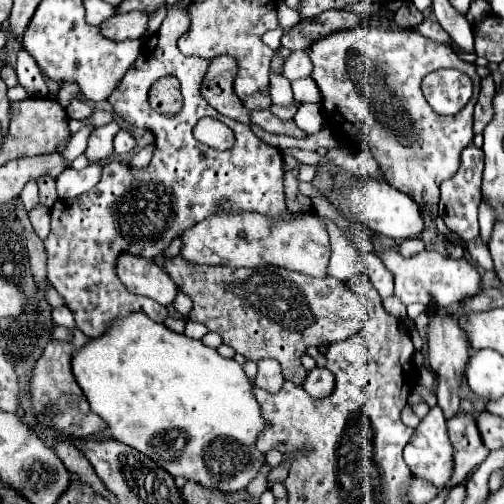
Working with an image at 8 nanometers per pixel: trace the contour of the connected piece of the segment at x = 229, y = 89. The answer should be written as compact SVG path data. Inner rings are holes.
M222 55L212 59L208 69L208 81L204 85L204 99L220 114L250 125L250 111L242 107L242 101L234 93L236 59Z

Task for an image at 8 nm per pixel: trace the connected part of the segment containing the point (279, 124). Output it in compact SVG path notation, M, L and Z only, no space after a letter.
M268 109L266 111L254 111L252 113L252 123L260 125L264 131L268 133L276 133L276 135L290 135L290 137L296 137L296 139L304 139L308 137L302 129L298 129L298 125L294 121L282 121L278 119L274 113L270 113Z

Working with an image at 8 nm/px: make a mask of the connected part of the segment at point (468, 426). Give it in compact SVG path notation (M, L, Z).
M460 411L458 415L454 415L454 419L448 421L448 435L450 441L454 445L454 477L448 483L448 487L454 487L458 483L464 481L464 477L476 469L486 455L490 453L484 443L482 437L478 435L478 427L474 423L474 417L470 413Z

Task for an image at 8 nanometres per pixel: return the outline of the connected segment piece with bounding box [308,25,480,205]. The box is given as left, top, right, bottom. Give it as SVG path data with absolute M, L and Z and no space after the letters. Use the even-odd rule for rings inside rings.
M358 25L358 27L346 29L346 31L338 31L338 33L334 33L334 35L326 35L326 37L322 37L322 39L314 41L314 43L310 45L310 49L308 49L308 57L310 57L312 65L314 65L314 69L312 69L312 79L316 81L320 93L322 93L322 107L324 107L324 113L326 113L326 115L332 115L332 117L328 119L328 127L340 127L342 133L346 133L347 137L358 139L358 149L364 147L370 149L372 155L374 155L374 159L376 159L378 165L382 167L382 171L384 171L388 183L392 183L398 191L406 193L408 197L412 197L412 199L414 199L416 203L420 203L420 205L434 205L434 203L438 203L438 197L440 197L440 183L446 181L446 179L450 179L450 177L458 171L458 167L460 167L460 153L462 153L464 147L468 147L468 145L472 143L472 137L474 137L474 131L472 131L472 113L474 113L474 105L476 105L474 99L478 99L478 93L480 93L480 77L476 75L474 65L462 61L448 45L442 45L442 43L436 43L436 41L432 41L432 39L426 39L426 37L422 37L420 33L414 33L414 31L386 33L386 31L374 29L374 27L370 27L370 25ZM434 69L456 69L456 71L466 73L466 75L472 79L472 83L474 83L474 95L472 95L470 103L466 103L466 107L464 107L460 113L456 113L456 115L438 115L438 113L434 113L434 109L432 109L432 107L428 105L428 101L424 99L424 95L422 95L422 91L420 91L420 81L422 81L424 75L432 73Z

